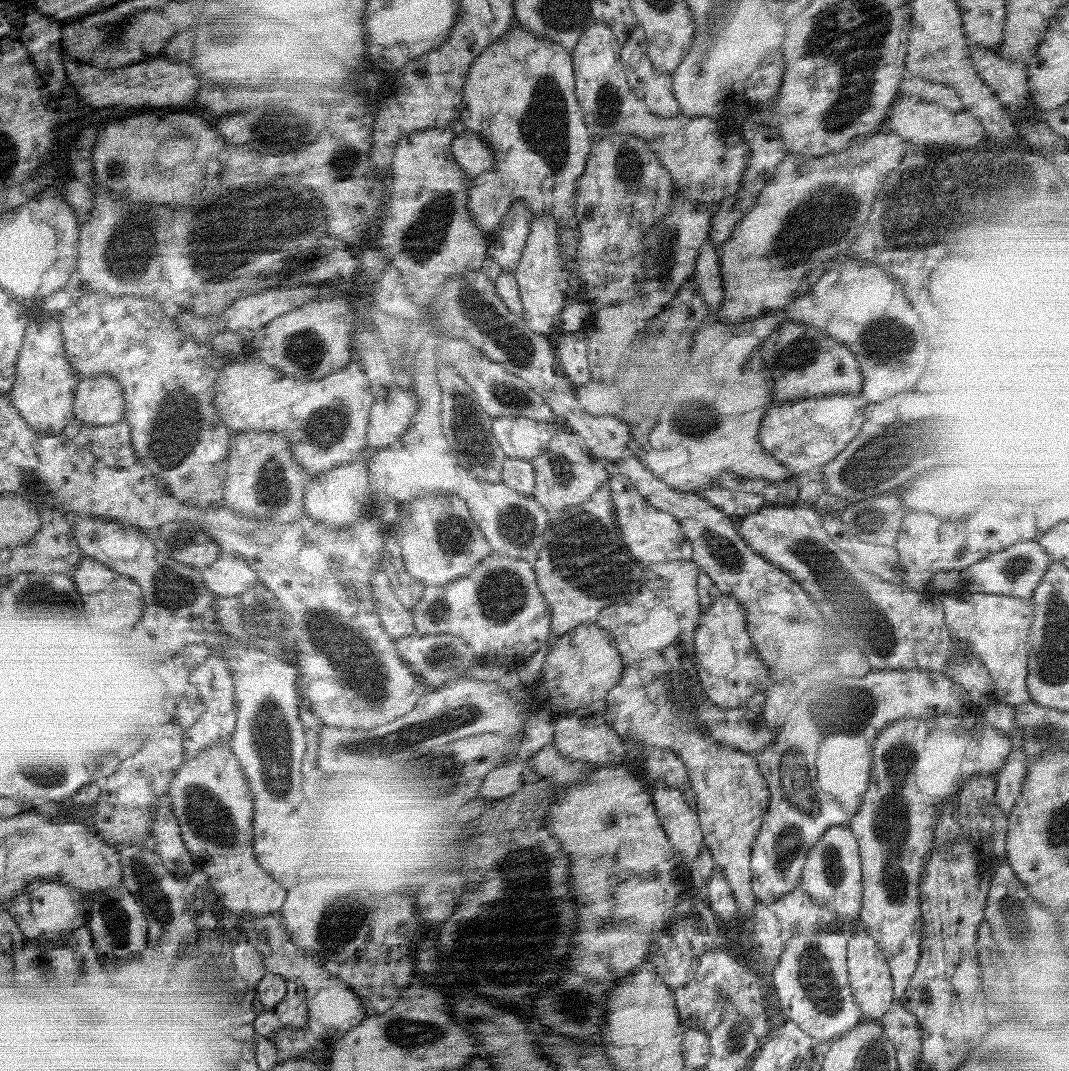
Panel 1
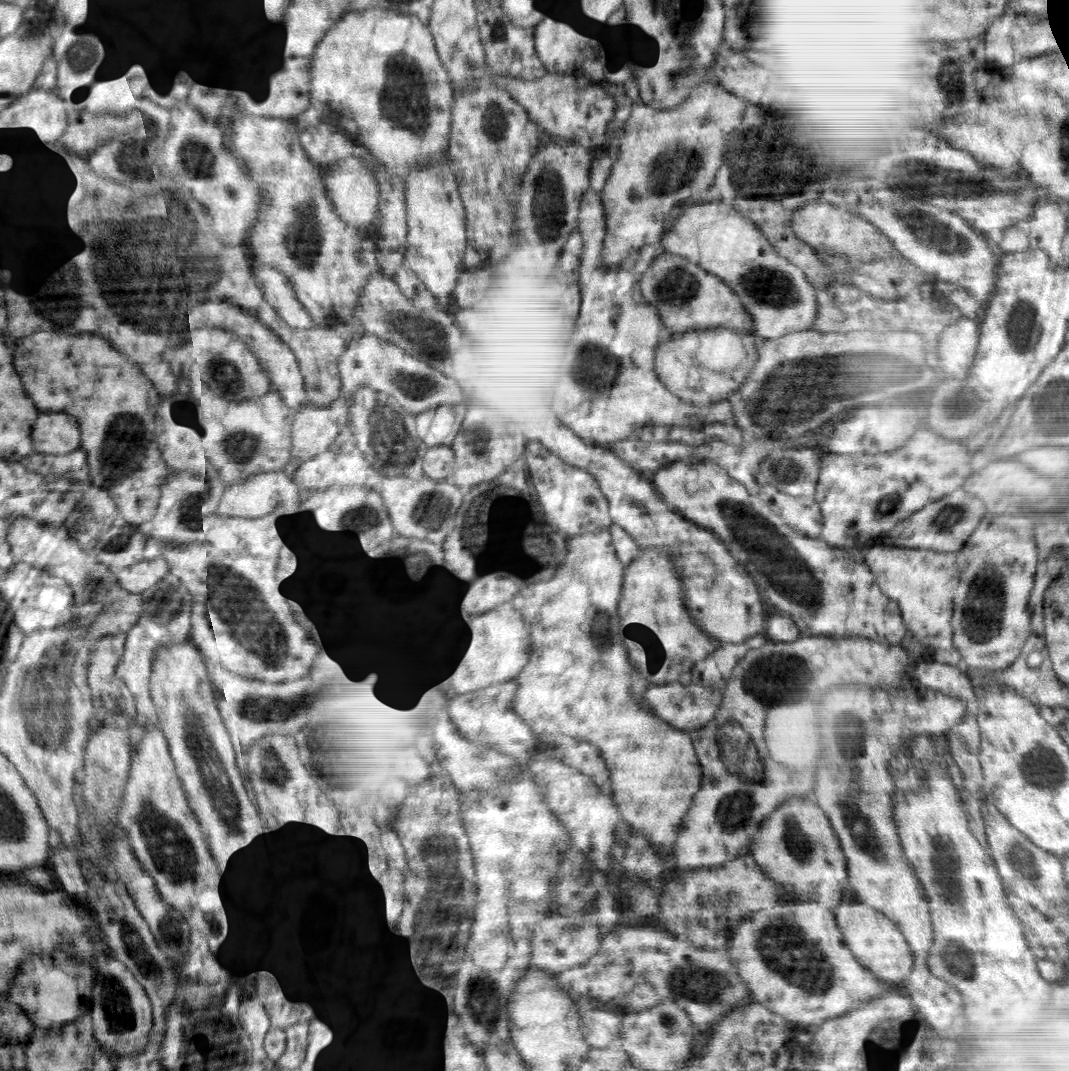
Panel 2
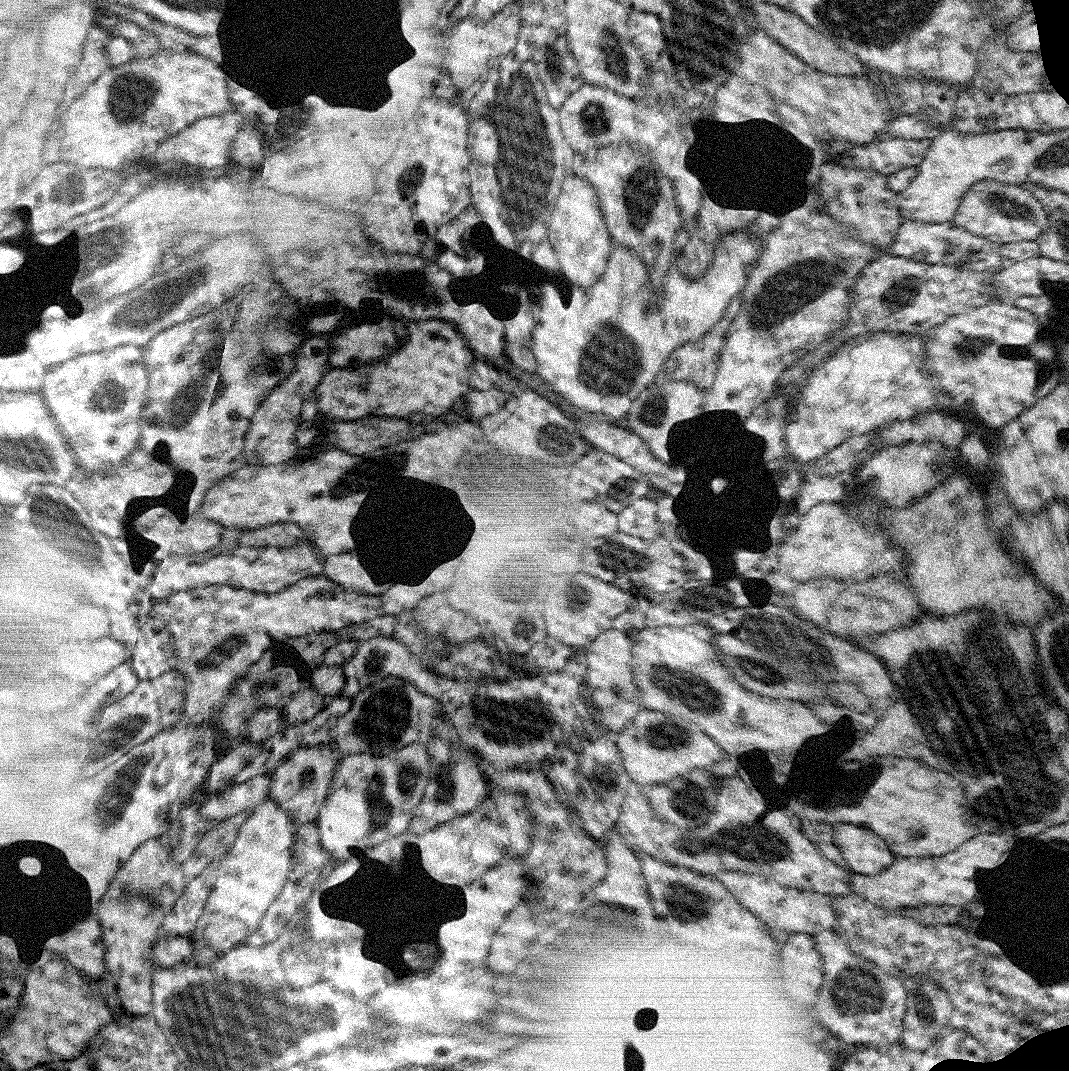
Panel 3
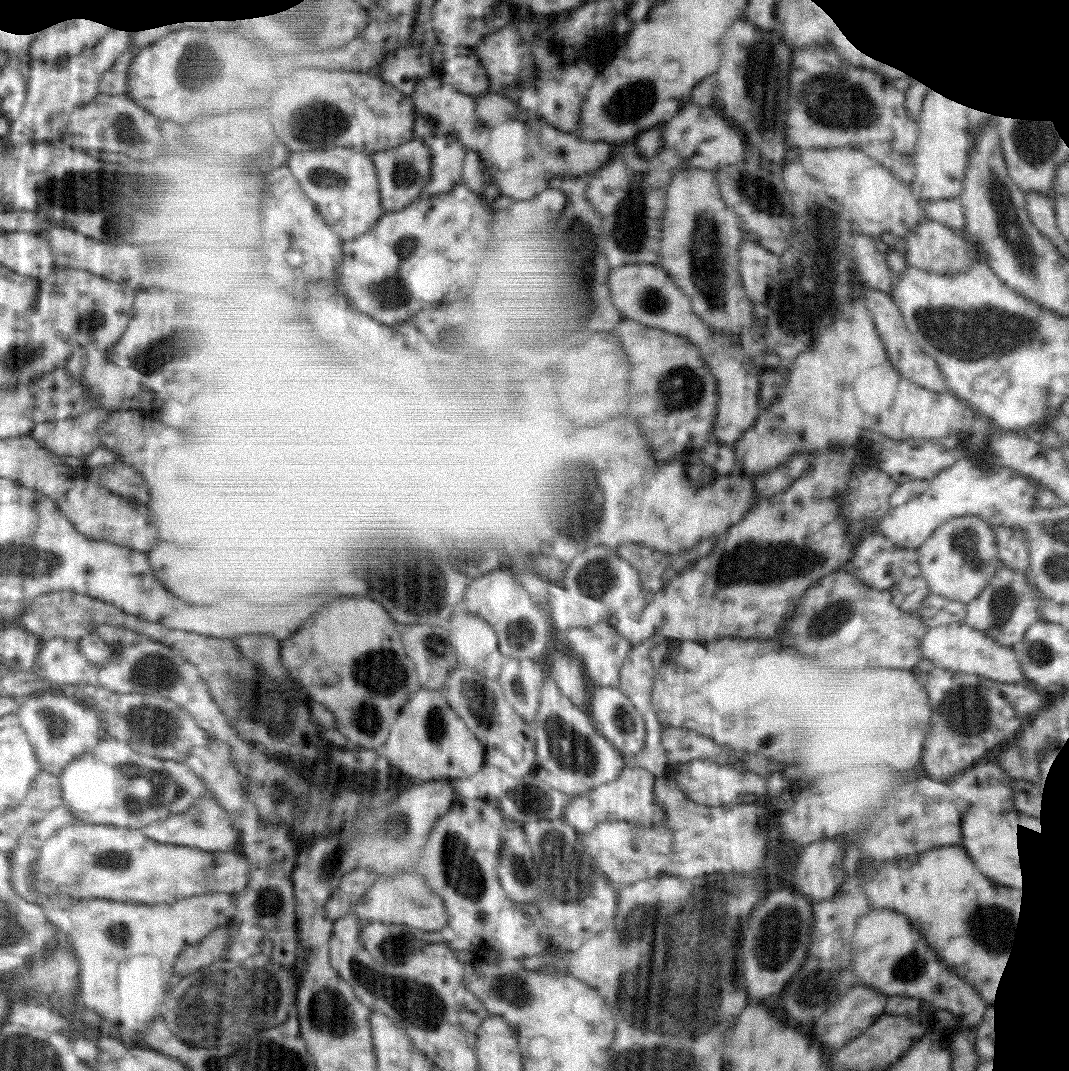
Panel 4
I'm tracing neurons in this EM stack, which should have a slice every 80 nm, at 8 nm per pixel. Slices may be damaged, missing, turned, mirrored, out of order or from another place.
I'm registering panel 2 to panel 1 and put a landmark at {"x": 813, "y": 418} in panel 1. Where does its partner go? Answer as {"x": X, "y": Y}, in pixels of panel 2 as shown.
{"x": 703, "y": 357}

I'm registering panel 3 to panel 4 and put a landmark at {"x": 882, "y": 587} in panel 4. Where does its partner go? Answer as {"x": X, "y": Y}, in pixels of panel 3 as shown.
{"x": 941, "y": 252}

